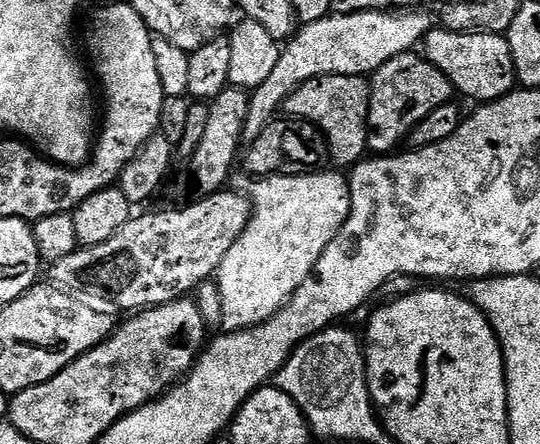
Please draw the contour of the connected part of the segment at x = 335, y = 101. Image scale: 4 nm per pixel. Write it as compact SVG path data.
M326 74L309 80L297 92L287 97L285 110L292 119L312 122L327 138L327 147L331 150L330 161L339 166L350 168L364 161L367 148L367 113L371 83L363 76L341 76Z

